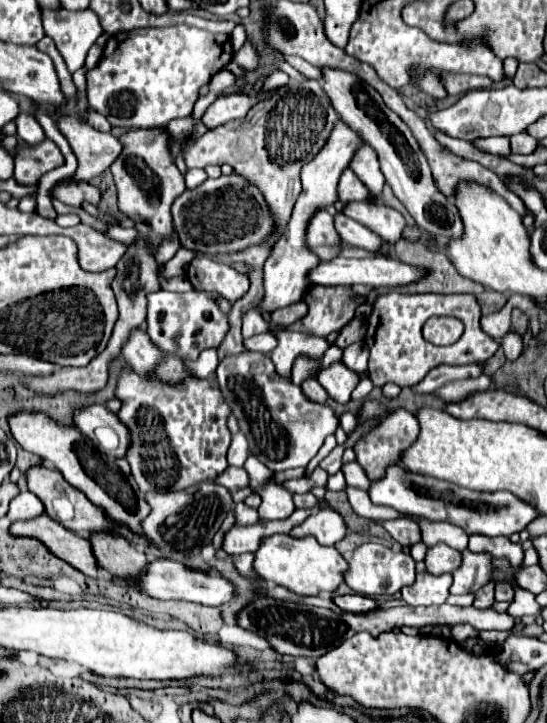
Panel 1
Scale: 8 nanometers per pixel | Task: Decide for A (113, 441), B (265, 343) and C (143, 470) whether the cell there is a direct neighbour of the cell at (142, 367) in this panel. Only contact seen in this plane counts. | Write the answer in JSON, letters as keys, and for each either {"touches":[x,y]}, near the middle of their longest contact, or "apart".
{"A":"apart","B":"apart","C":{"touches":[148,371]}}

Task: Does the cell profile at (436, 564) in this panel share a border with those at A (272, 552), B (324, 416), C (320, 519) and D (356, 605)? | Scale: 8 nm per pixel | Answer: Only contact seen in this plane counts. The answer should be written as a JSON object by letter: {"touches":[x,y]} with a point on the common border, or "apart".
{"A":"apart","B":"apart","C":"apart","D":"apart"}

